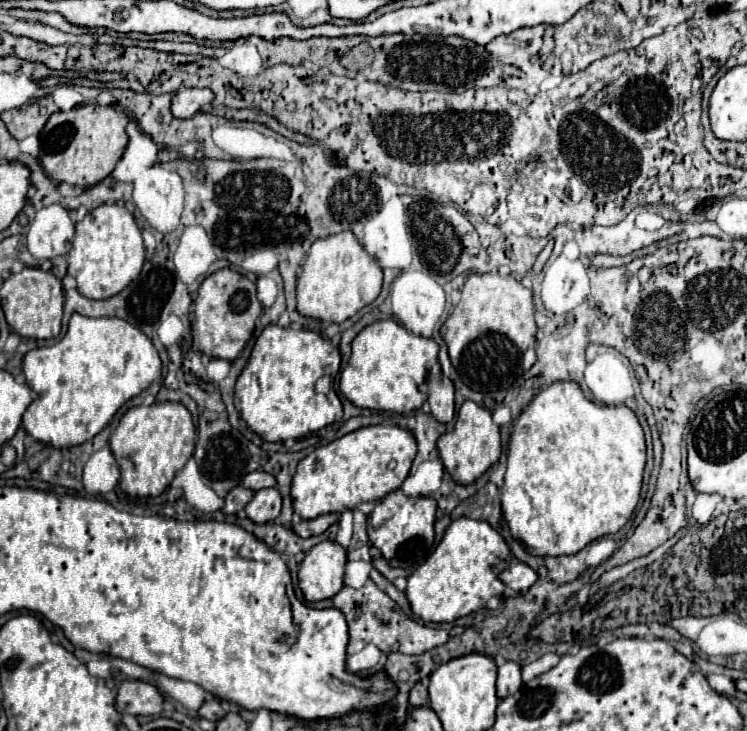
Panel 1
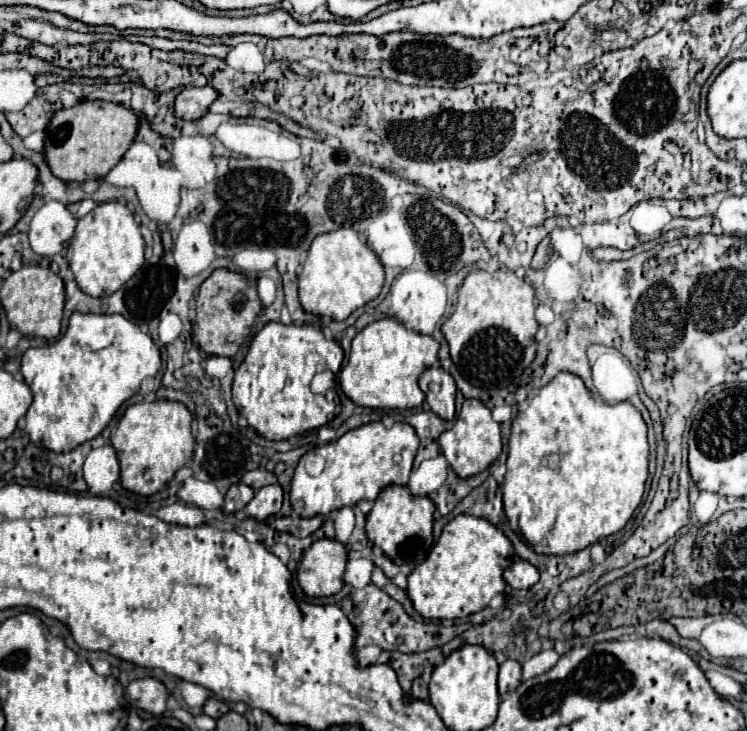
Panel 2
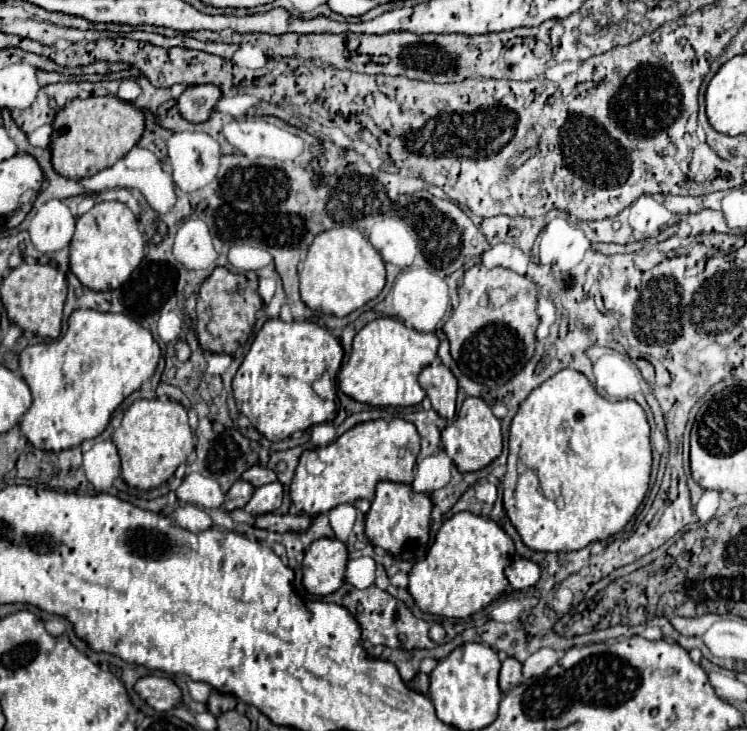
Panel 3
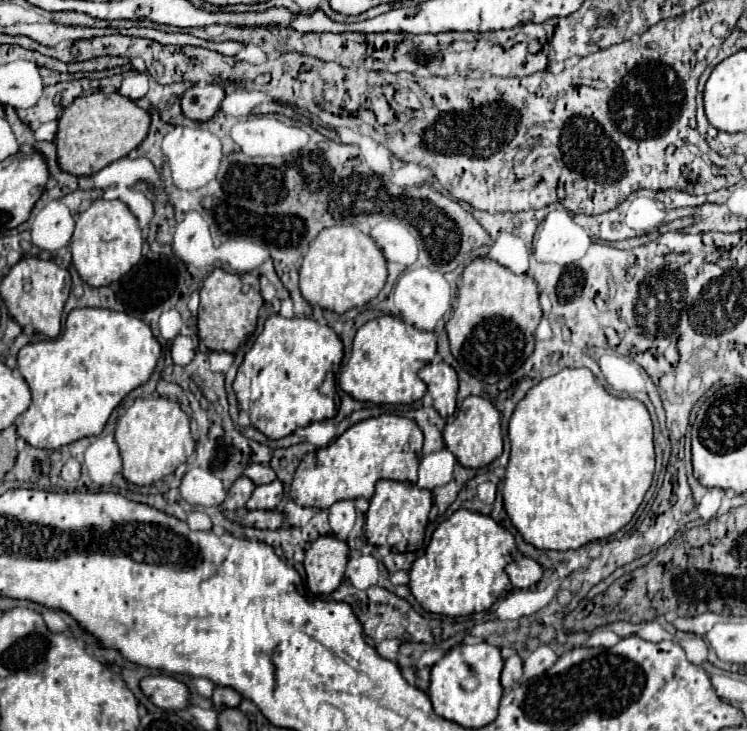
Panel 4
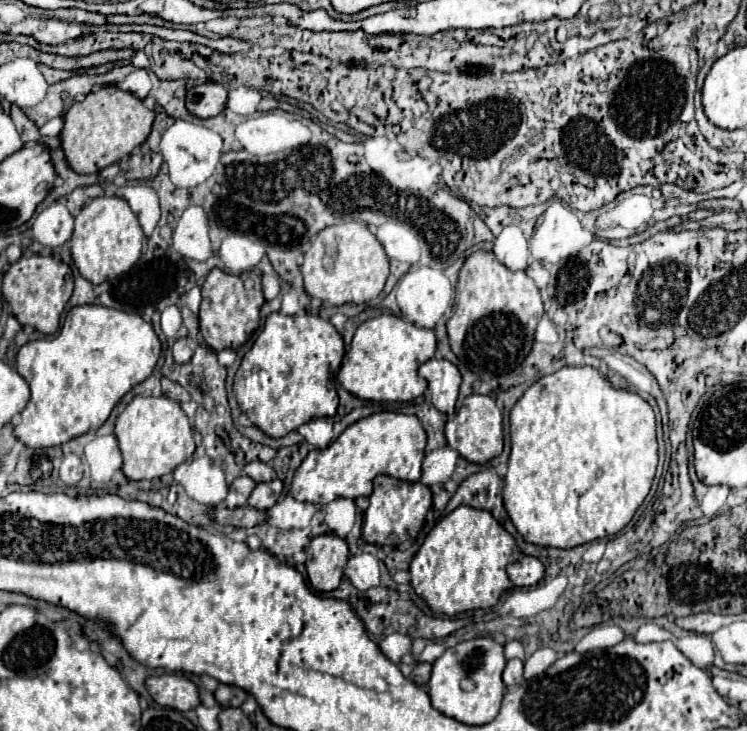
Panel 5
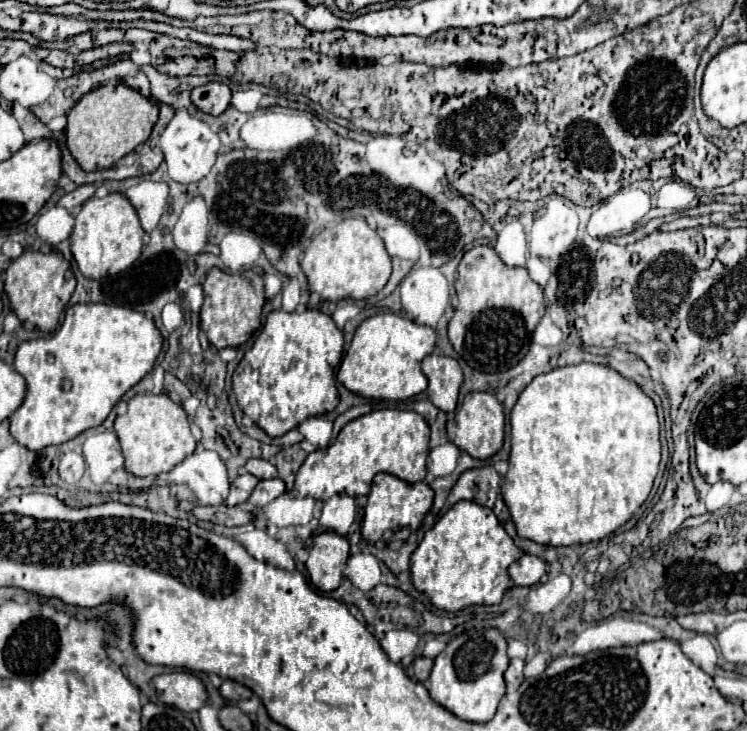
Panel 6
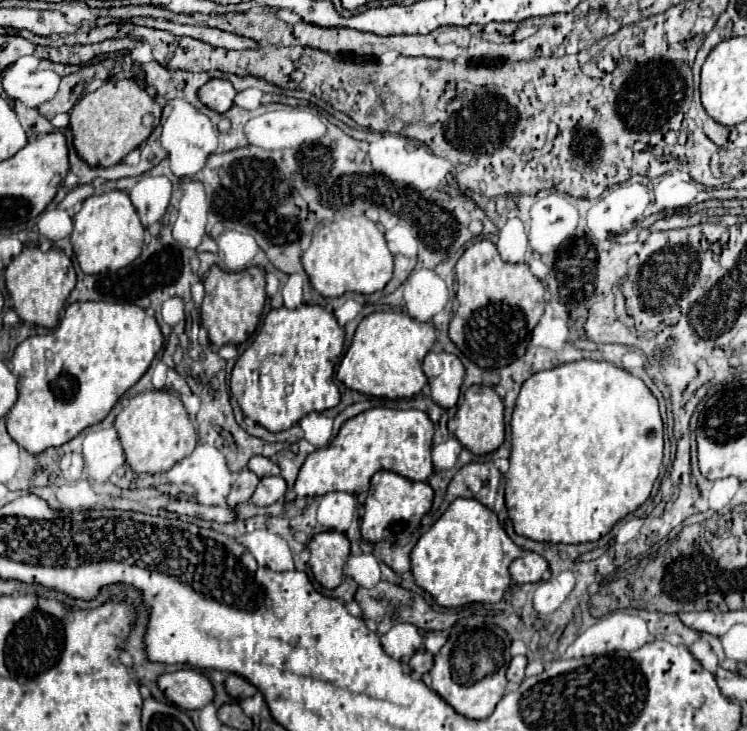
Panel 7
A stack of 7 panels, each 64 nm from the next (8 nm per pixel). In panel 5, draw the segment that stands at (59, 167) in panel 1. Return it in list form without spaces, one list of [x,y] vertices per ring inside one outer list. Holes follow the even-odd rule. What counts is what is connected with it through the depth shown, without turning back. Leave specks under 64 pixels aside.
[[[104,86],[98,92],[90,92],[82,102],[74,102],[64,114],[60,146],[74,172],[96,174],[140,146],[148,138],[152,122],[154,112],[142,100],[116,86]]]

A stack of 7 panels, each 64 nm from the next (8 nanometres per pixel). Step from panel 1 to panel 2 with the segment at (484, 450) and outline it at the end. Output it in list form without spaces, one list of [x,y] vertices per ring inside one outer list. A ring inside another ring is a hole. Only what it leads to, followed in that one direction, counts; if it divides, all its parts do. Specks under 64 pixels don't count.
[[[466,400],[454,426],[440,434],[440,450],[442,456],[448,460],[452,470],[456,472],[458,478],[470,478],[474,474],[480,474],[486,470],[502,452],[502,438],[500,438],[500,424],[494,422],[490,410],[480,402],[480,400]]]

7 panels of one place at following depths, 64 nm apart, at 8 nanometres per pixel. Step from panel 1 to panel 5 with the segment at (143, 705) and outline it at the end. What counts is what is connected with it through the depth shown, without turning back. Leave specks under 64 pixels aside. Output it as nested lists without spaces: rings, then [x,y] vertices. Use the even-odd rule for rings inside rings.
[[[162,674],[162,676],[150,676],[144,682],[148,694],[152,700],[160,706],[168,706],[174,710],[192,710],[200,704],[196,686],[178,674]]]

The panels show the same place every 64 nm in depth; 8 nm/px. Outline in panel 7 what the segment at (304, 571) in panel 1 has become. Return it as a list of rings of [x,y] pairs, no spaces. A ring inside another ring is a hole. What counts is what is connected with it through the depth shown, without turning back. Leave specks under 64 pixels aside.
[[[334,530],[316,534],[310,544],[310,570],[316,582],[328,590],[342,582],[342,568],[350,554],[350,540]]]

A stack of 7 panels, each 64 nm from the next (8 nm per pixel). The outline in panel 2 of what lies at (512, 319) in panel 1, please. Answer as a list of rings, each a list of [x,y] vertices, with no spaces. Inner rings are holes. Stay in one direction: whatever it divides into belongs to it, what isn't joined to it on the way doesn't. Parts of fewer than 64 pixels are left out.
[[[472,270],[458,290],[454,314],[442,324],[442,334],[450,346],[452,362],[460,374],[476,388],[506,388],[532,364],[536,356],[534,288],[514,272]]]

